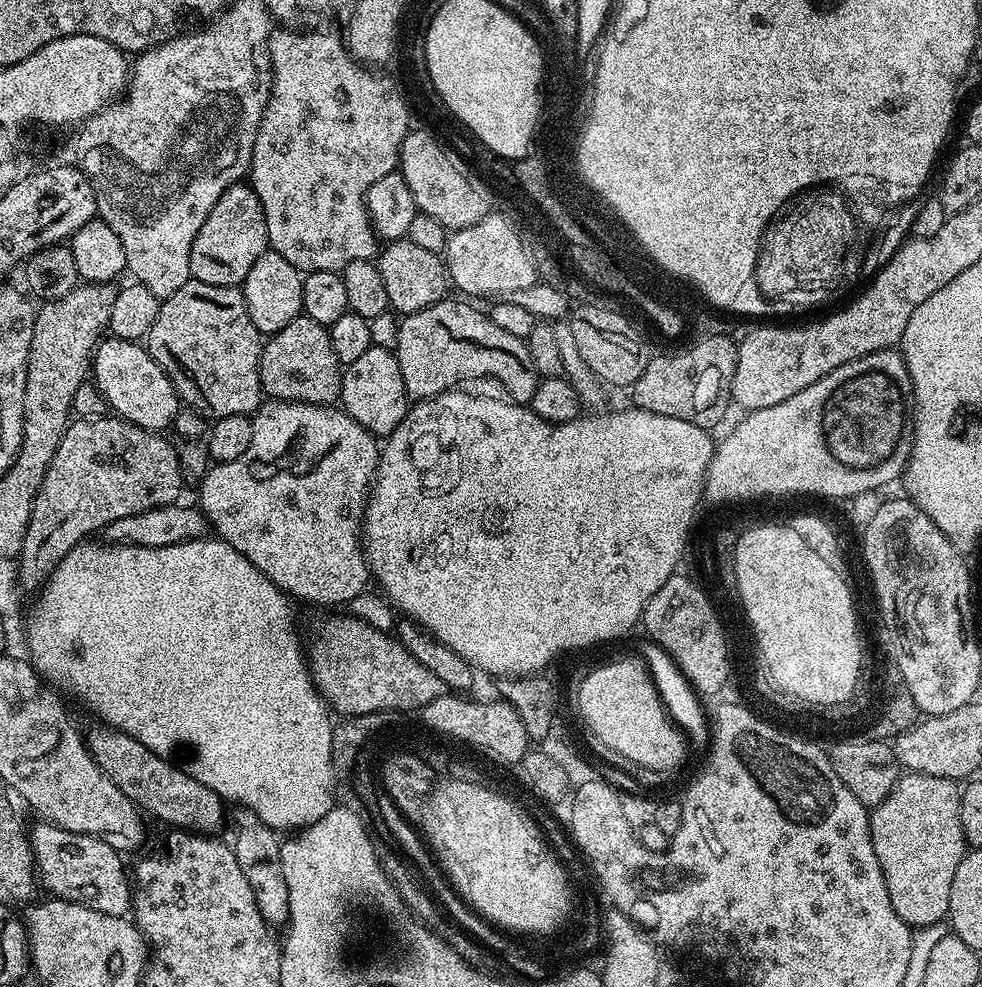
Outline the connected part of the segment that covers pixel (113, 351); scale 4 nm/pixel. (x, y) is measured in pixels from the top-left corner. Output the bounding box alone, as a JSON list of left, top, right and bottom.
[91,338,182,433]

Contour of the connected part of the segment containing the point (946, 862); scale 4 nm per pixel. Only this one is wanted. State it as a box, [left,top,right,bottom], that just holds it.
[870,772,966,929]

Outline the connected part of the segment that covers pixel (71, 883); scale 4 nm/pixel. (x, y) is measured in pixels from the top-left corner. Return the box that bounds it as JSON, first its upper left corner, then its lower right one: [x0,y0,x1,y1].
[30,822,133,917]

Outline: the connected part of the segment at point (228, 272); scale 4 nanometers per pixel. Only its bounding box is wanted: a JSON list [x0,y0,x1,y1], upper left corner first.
[190,183,266,287]

